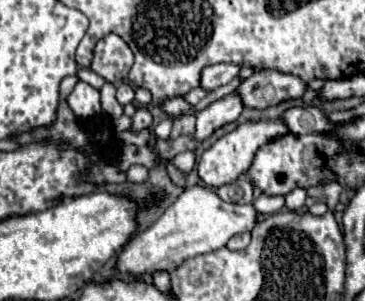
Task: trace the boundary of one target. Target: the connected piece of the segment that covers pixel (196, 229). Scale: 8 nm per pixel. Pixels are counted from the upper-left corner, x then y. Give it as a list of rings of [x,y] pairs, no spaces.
[[[194,186],[184,190],[180,198],[158,218],[158,222],[154,222],[146,232],[142,232],[124,248],[124,252],[118,256],[116,268],[130,274],[144,274],[154,270],[170,272],[188,258],[226,246],[232,236],[252,232],[256,224],[258,212],[252,204],[228,204],[212,190]]]

